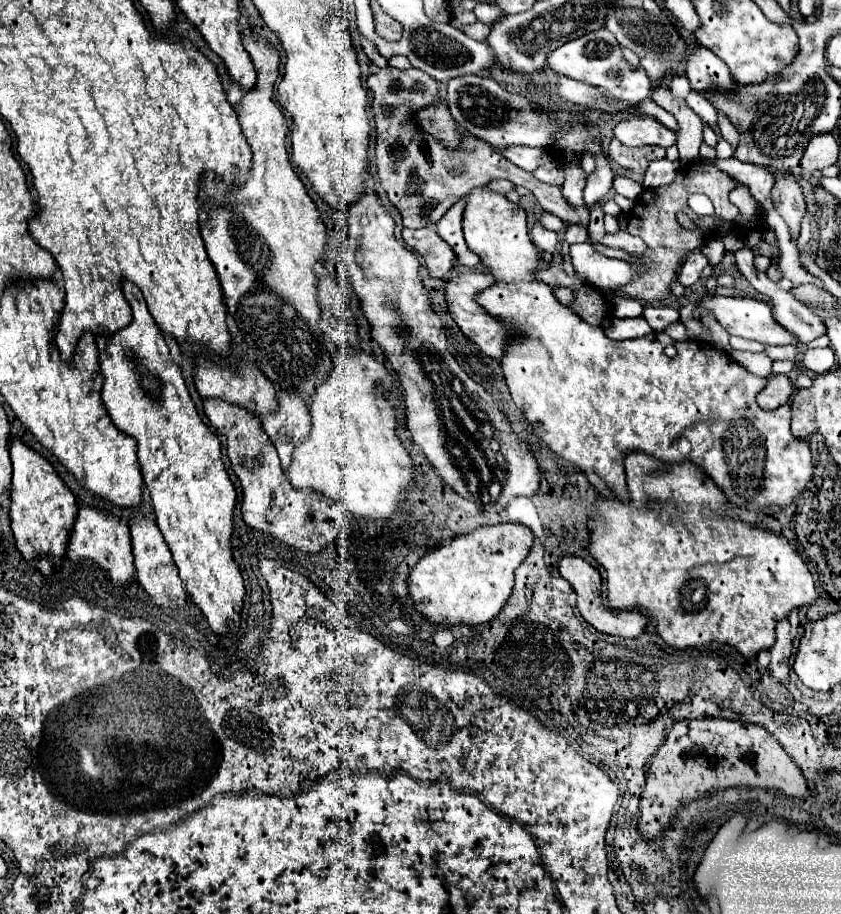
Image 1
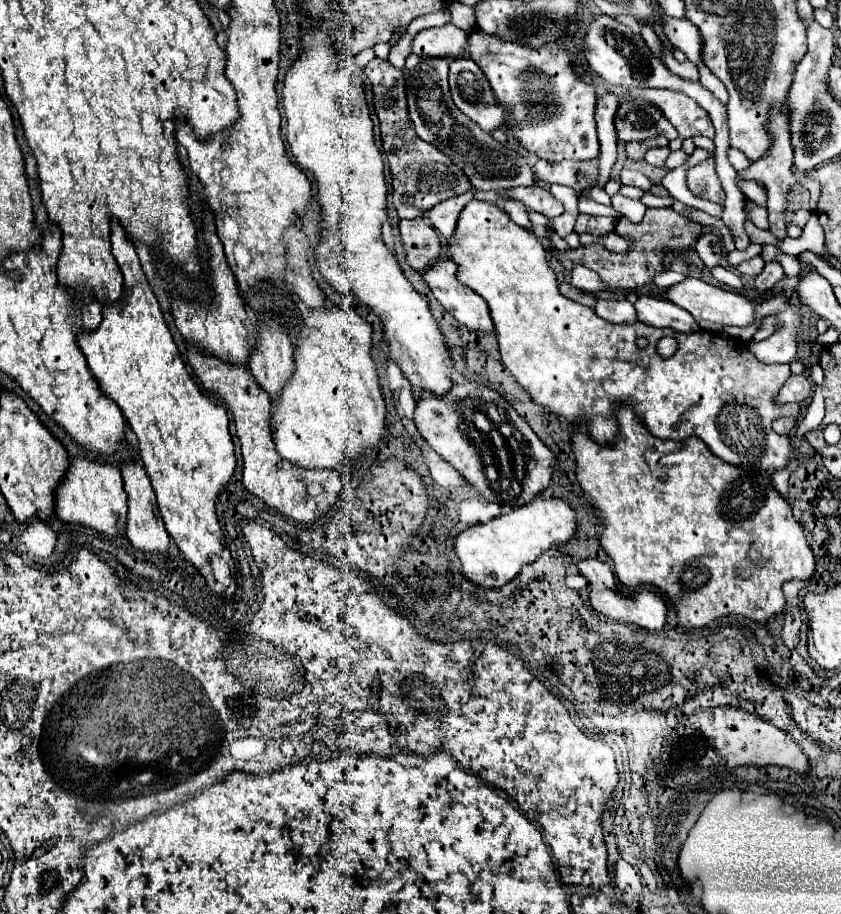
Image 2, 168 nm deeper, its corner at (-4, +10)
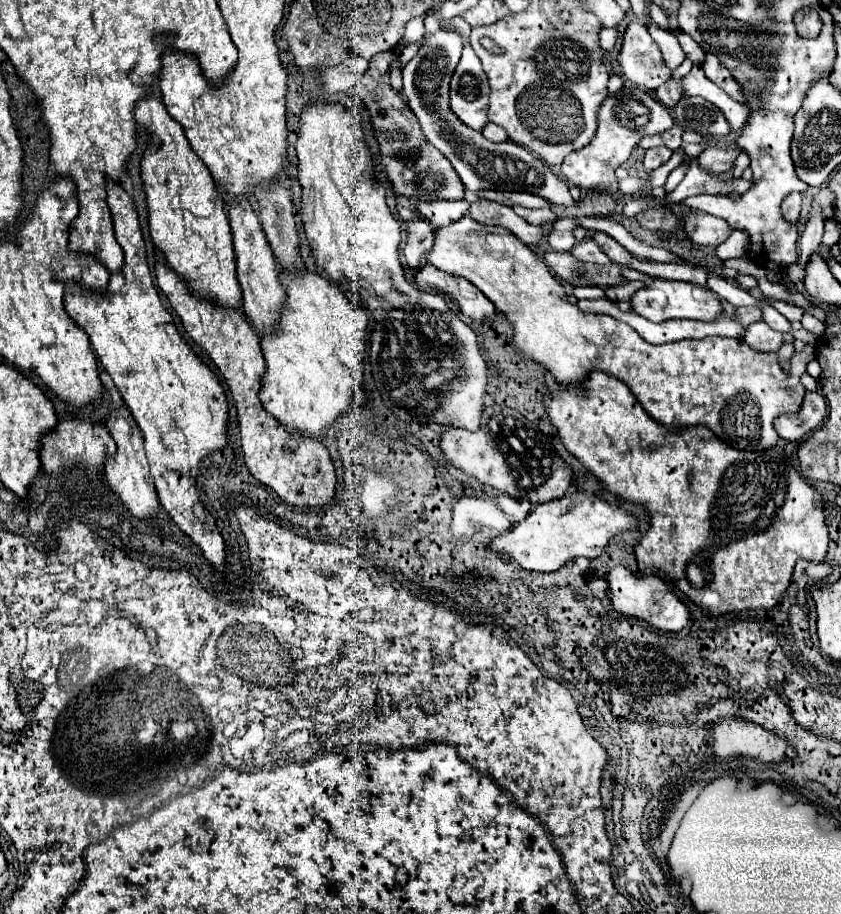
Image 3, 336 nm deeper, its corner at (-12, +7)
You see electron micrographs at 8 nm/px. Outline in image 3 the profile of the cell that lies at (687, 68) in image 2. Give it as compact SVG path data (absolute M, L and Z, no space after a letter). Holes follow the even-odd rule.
M649 23L647 29L649 29L651 37L655 39L655 43L659 45L659 49L661 49L661 53L663 53L663 59L665 59L667 67L669 67L669 69L677 69L677 67L681 65L681 61L685 59L685 51L681 49L677 37L675 37L673 33L669 33L669 31L659 29L655 23Z

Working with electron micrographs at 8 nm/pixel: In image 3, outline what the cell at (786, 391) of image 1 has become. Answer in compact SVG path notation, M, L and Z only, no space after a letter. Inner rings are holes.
M807 391L801 411L787 417L787 427L775 427L775 431L785 441L801 441L819 427L819 423L825 419L825 411L825 397L819 391Z

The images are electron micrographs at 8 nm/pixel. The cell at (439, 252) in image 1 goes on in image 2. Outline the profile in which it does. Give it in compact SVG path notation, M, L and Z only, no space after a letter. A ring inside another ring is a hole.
M425 216L413 220L401 220L399 230L409 266L417 272L425 272L441 254L437 230Z

